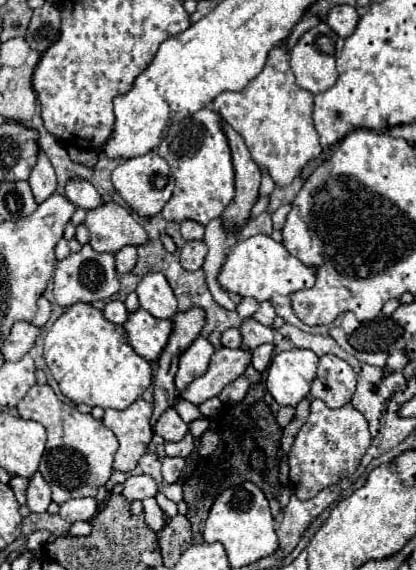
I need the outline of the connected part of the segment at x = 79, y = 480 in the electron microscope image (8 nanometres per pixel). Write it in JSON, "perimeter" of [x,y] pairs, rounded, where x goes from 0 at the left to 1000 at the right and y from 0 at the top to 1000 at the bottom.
{"perimeter":[[[84,674],[41,709],[41,723],[60,737],[84,737],[103,744],[113,754],[113,782],[94,814],[94,828],[123,853],[127,877],[137,884],[151,884],[166,874],[228,870],[233,856],[248,853],[272,828],[267,814],[281,793],[276,761],[219,726],[195,726],[171,709],[147,705],[118,674]]]}

